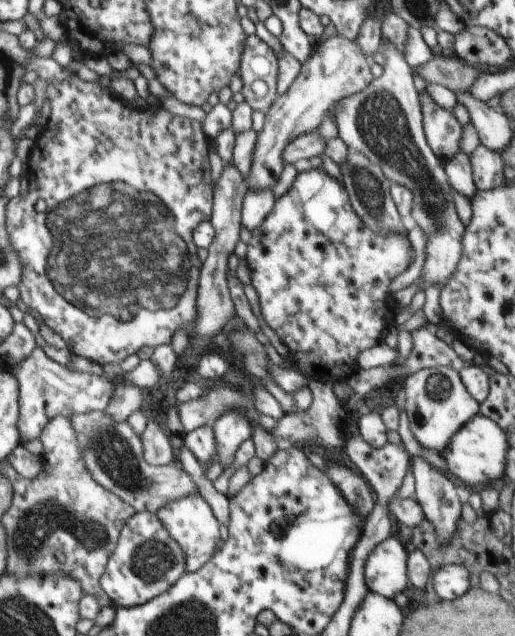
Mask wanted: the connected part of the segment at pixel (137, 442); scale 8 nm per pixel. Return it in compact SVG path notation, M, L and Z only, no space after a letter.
M86 412L69 419L83 444L84 457L91 476L109 492L126 501L136 512L157 513L168 502L198 494L192 476L172 462L168 466L150 466L144 461L140 436L127 421L116 422L106 412Z

